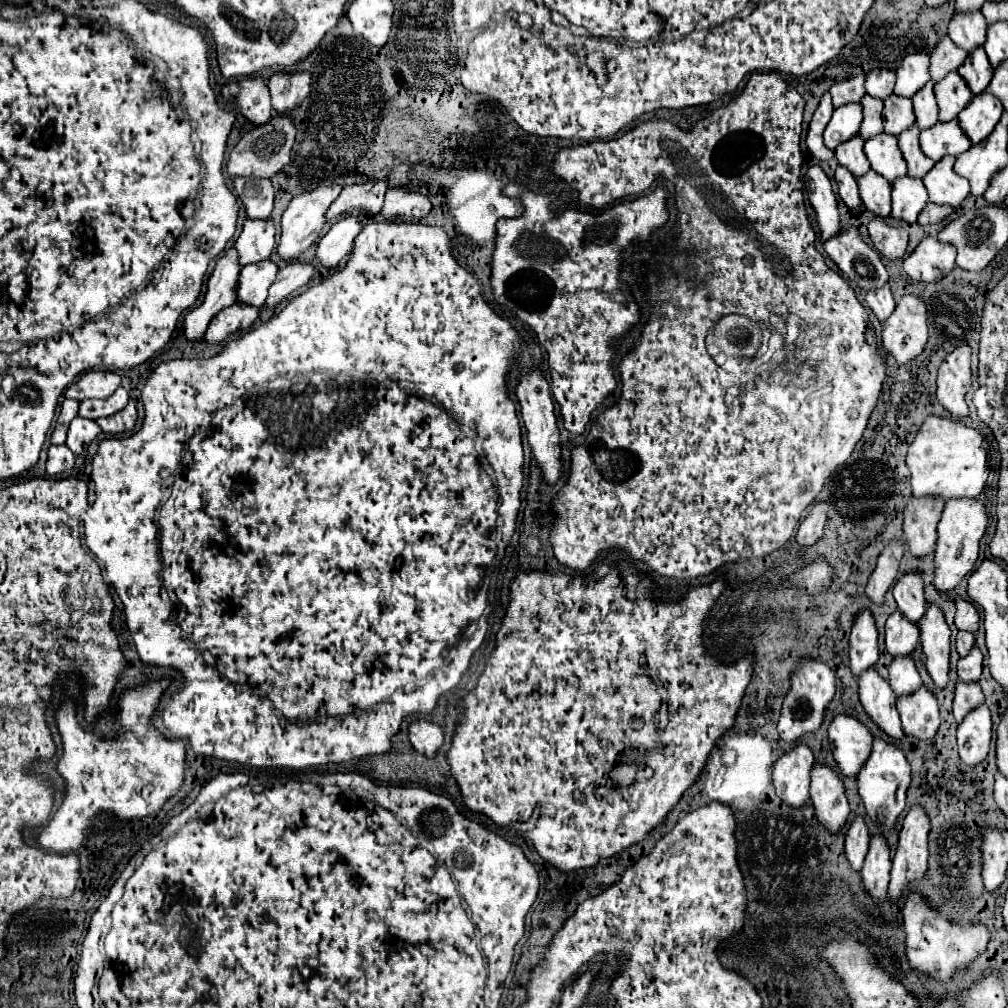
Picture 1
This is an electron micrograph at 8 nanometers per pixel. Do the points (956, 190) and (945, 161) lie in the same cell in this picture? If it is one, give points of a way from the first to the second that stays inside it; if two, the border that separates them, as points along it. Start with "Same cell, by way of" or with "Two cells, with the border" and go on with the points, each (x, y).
Same cell, by way of (959, 187), (951, 178)

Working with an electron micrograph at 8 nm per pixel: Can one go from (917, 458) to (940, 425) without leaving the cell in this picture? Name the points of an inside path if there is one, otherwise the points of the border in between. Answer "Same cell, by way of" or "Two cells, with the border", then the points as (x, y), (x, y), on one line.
Same cell, by way of (936, 451)

